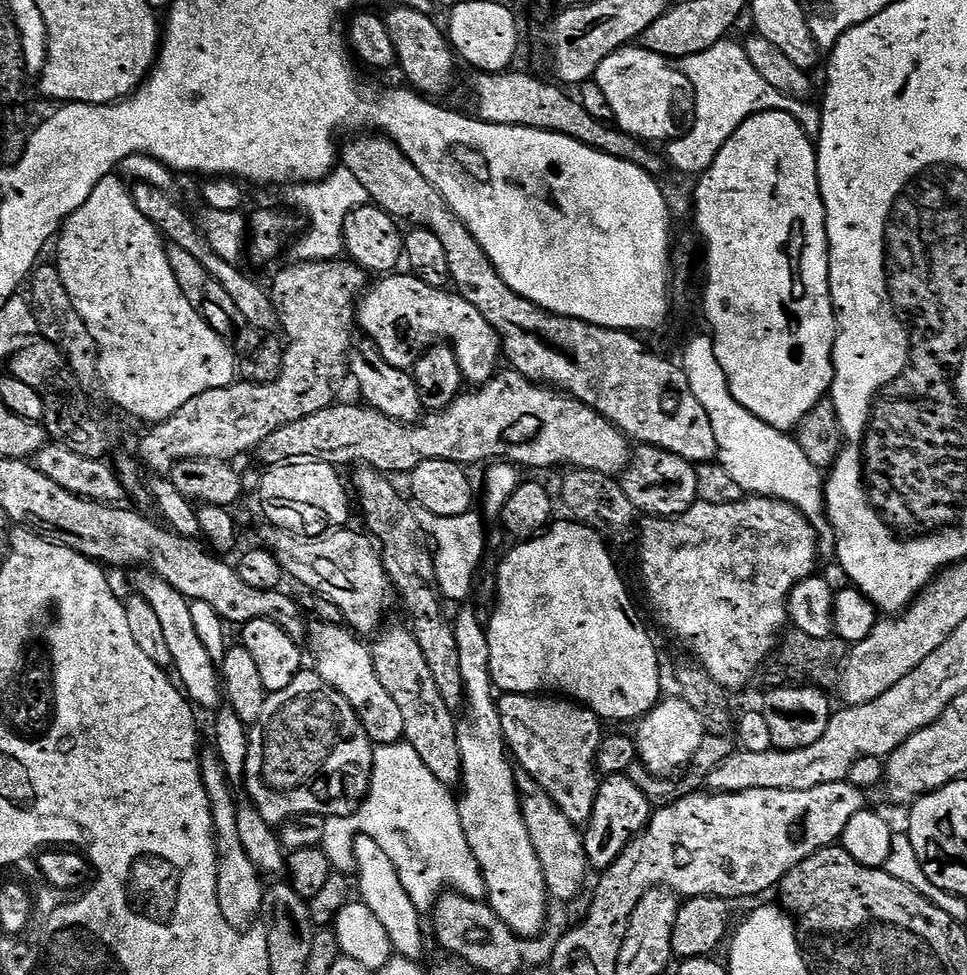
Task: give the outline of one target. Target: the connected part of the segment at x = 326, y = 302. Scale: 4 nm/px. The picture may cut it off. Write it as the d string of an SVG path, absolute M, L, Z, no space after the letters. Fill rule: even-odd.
M341 258L338 260L305 260L303 262L292 262L289 268L284 268L270 283L270 295L272 297L272 305L280 319L280 328L282 332L288 335L286 339L286 347L284 349L284 369L282 374L274 382L269 384L250 384L247 382L233 382L230 386L222 386L218 390L206 390L206 394L202 394L198 401L200 407L200 452L198 452L201 460L223 460L225 462L235 461L235 456L240 456L243 452L259 449L260 443L266 438L270 438L270 434L274 434L274 430L278 430L282 426L290 426L290 422L302 422L302 418L310 418L310 414L318 414L318 410L326 410L337 403L336 387L343 382L344 376L350 372L350 353L352 348L352 335L358 332L358 301L365 295L366 289L370 284L369 273L360 267L355 260L351 258Z

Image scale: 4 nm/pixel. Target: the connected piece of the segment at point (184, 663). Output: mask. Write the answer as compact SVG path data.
M144 570L137 576L135 588L137 593L146 598L146 602L154 609L154 614L161 621L162 630L165 631L166 646L169 647L173 671L185 690L189 701L197 707L217 709L222 702L223 689L219 677L217 663L210 658L202 640L194 629L194 621L190 613L190 602L178 591L174 590L168 582L156 573Z

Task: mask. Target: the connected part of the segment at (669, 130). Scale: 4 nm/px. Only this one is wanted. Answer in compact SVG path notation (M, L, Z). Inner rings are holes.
M625 46L613 50L604 59L602 66L598 66L594 82L602 86L602 91L606 93L606 98L610 101L610 107L614 109L616 127L629 132L638 140L645 142L679 140L685 132L690 130L696 117L696 95L690 78L686 78L686 74L668 57L654 54L643 46Z

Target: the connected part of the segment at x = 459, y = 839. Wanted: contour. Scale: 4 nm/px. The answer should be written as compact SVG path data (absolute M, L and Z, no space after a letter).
M381 744L372 754L372 784L368 788L368 797L357 812L351 812L348 816L332 814L325 819L325 833L322 834L319 847L324 849L326 858L330 858L333 869L344 870L353 859L352 843L355 842L356 836L368 835L386 850L387 857L397 867L403 889L421 914L431 913L436 904L436 897L445 890L461 892L472 900L484 900L484 875L470 850L470 842L466 842L460 805L454 792L452 796L452 792L453 789L449 785L438 782L438 778L430 774L426 762L422 762L418 750L414 750L412 744Z

